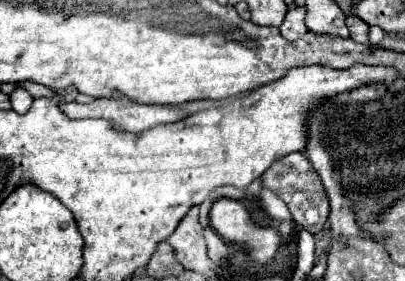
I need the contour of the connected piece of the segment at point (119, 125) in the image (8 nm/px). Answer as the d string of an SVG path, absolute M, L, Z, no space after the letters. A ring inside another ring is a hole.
M96 98L90 104L76 104L76 102L60 102L58 108L68 118L104 118L112 122L114 130L122 132L144 132L158 124L178 122L186 114L180 108L166 108L166 106L148 106L136 104L128 98Z

